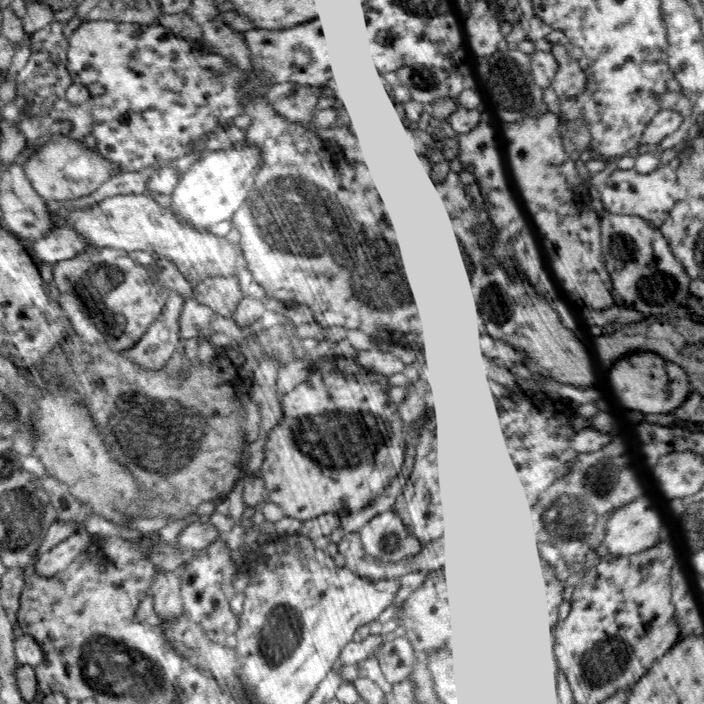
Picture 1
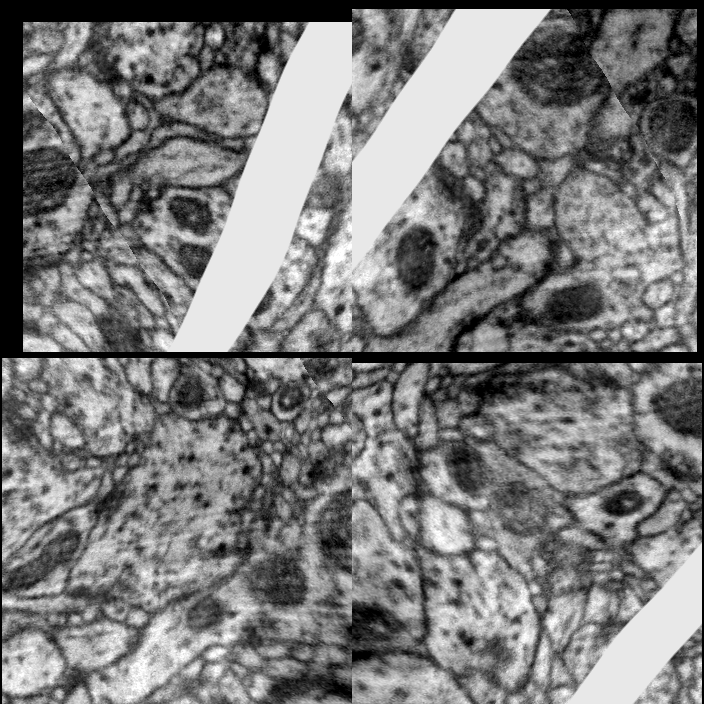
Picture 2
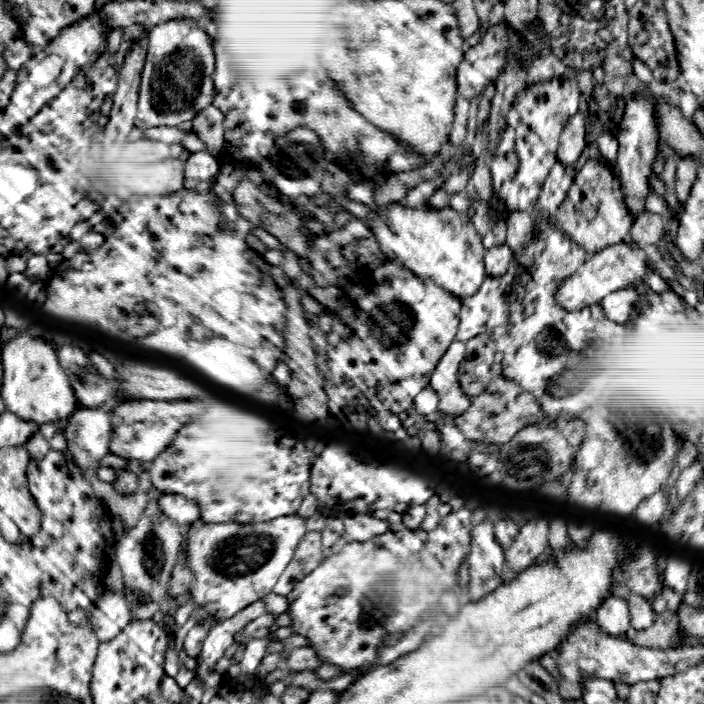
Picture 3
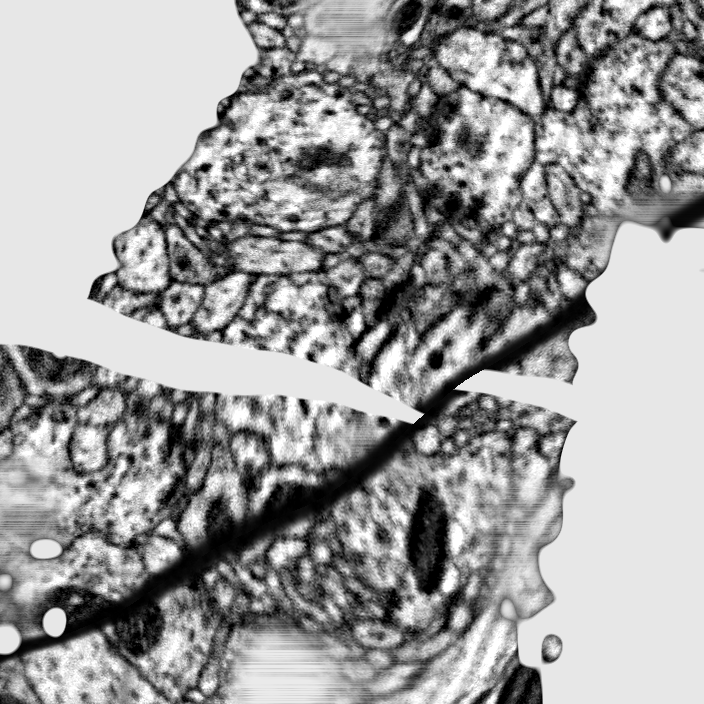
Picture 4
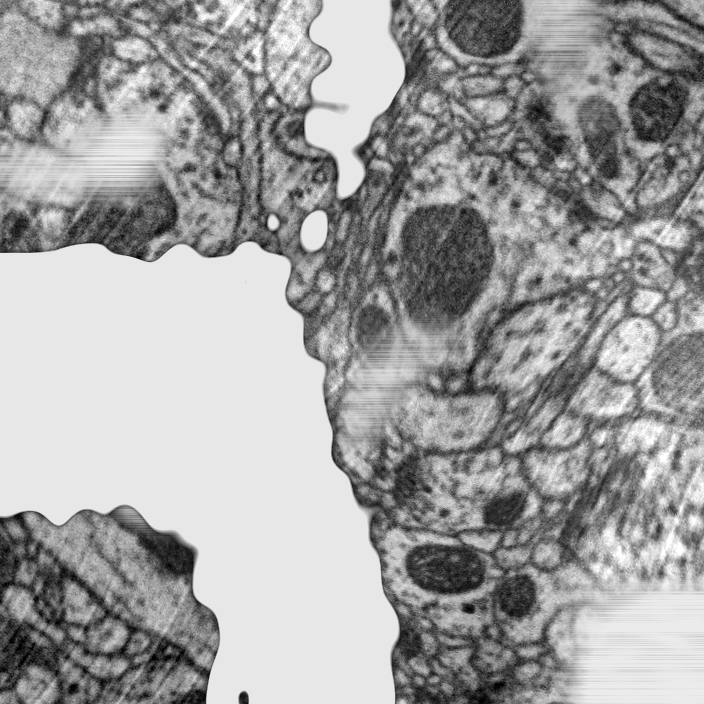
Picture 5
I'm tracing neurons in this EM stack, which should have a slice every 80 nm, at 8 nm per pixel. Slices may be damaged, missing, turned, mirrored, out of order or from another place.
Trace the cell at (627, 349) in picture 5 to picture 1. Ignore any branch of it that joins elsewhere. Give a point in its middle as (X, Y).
(645, 381)

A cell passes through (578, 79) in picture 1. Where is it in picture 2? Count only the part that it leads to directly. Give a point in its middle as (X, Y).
(139, 376)

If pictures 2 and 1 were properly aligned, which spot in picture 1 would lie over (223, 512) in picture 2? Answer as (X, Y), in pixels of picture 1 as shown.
(494, 197)

